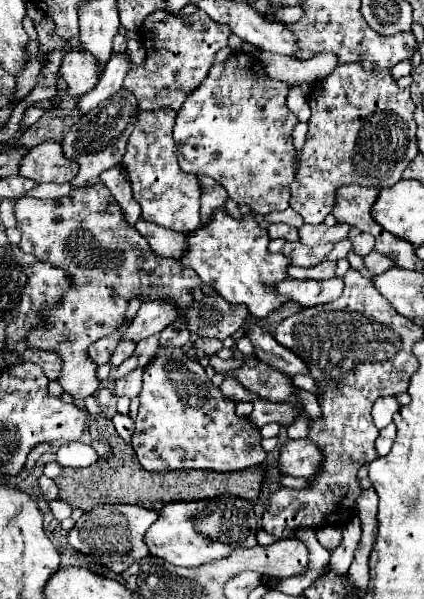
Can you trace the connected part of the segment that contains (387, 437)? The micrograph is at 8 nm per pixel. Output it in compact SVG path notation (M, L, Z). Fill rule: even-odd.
M390 423L388 427L384 427L380 431L380 437L376 439L376 451L378 455L388 455L392 445L394 445L394 439L396 439L396 425Z

